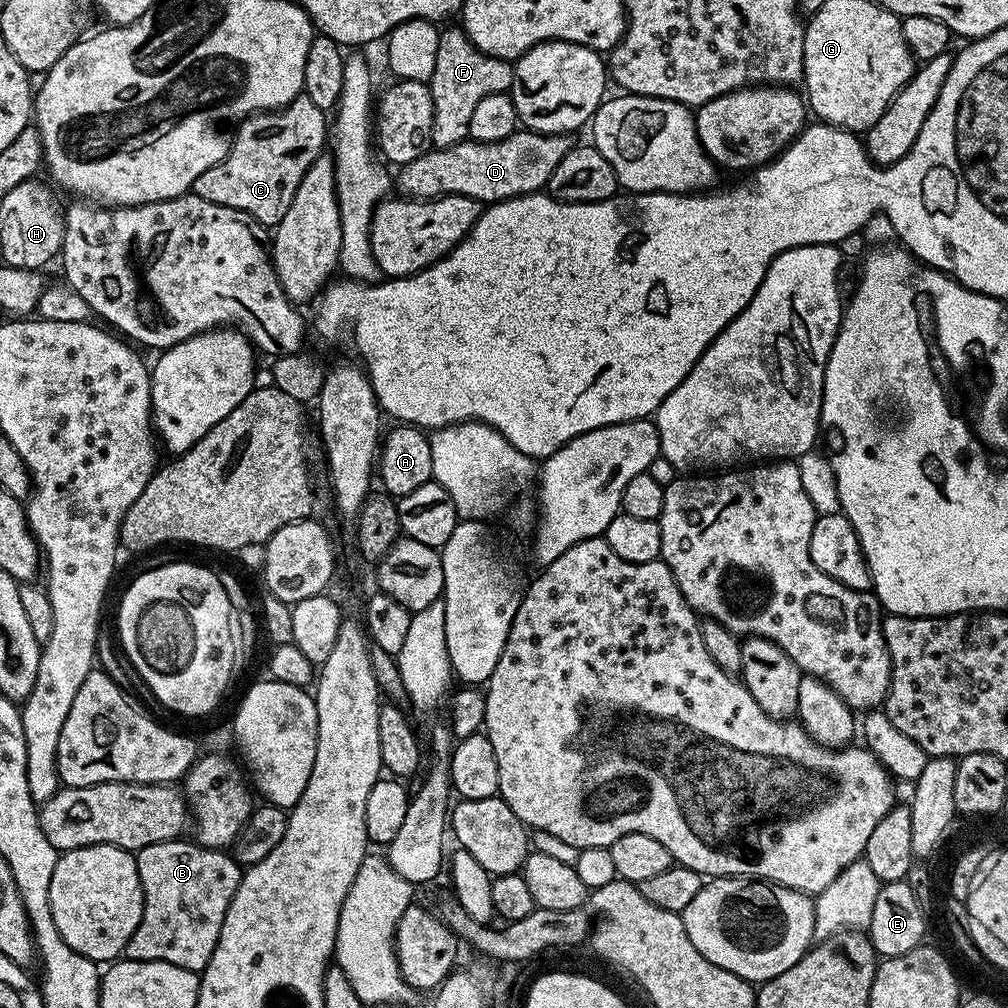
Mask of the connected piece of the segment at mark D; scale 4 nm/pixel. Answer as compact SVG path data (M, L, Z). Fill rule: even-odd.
M517 130L511 132L506 138L491 144L490 142L478 142L474 139L463 140L461 144L455 144L449 148L433 147L426 154L414 158L414 162L403 165L395 173L394 184L399 195L414 200L435 200L438 196L469 196L472 200L478 200L485 205L494 204L497 200L509 200L515 196L527 196L529 192L539 192L547 185L548 180L554 174L558 162L574 144L567 135L547 136L541 132Z

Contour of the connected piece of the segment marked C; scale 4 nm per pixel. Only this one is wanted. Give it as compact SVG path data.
M303 94L284 108L261 110L240 121L224 159L206 174L198 174L191 191L206 202L242 210L261 226L274 226L290 210L302 174L325 151L329 132L325 112Z

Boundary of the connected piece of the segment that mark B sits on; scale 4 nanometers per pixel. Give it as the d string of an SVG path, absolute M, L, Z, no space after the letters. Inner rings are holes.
M177 838L158 842L135 853L138 878L142 882L144 909L142 922L138 922L138 930L134 930L123 955L129 960L142 962L170 962L174 966L182 966L186 970L200 974L210 962L214 946L218 946L218 934L222 934L226 910L230 910L234 890L238 890L240 885L242 868L227 851L204 848L195 842L187 844L186 841L187 839Z

